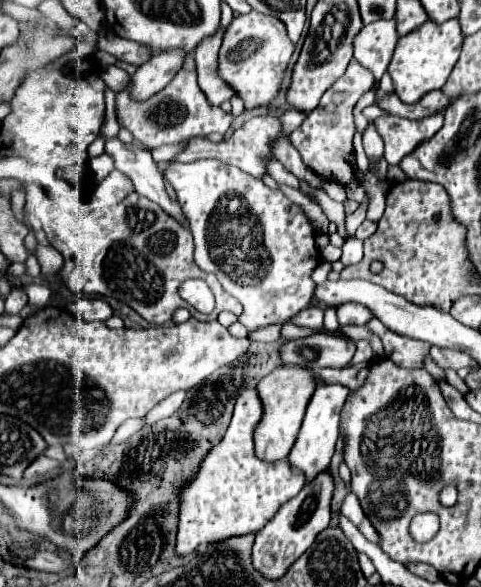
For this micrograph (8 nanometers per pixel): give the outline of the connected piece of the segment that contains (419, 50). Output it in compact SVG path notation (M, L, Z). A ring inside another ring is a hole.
M450 19L442 25L436 25L434 21L426 21L422 27L412 31L410 35L404 35L396 43L396 51L392 55L392 61L388 65L388 73L394 83L396 95L404 103L416 103L420 101L428 91L440 89L450 71L454 69L458 57L460 57L460 47L462 47L462 33L458 19Z

